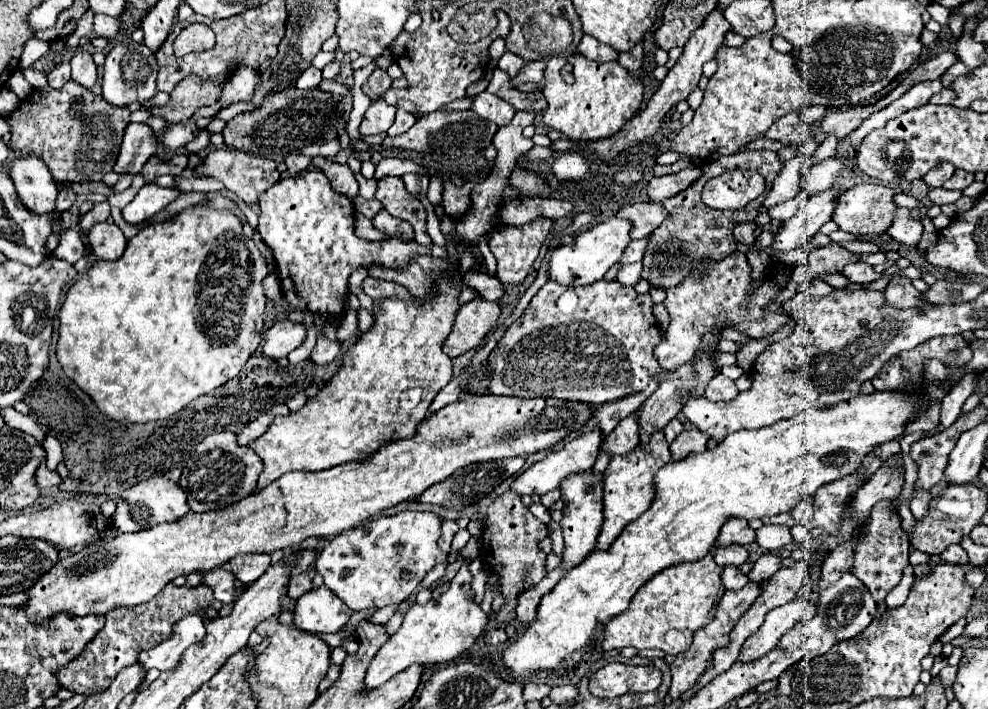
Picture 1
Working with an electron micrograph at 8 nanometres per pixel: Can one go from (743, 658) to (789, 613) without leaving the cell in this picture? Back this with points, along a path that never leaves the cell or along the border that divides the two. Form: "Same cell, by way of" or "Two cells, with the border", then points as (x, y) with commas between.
Same cell, by way of (766, 639)

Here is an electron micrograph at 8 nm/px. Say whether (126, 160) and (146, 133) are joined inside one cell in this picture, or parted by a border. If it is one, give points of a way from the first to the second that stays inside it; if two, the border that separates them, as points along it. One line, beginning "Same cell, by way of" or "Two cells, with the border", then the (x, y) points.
Same cell, by way of (131, 138)

